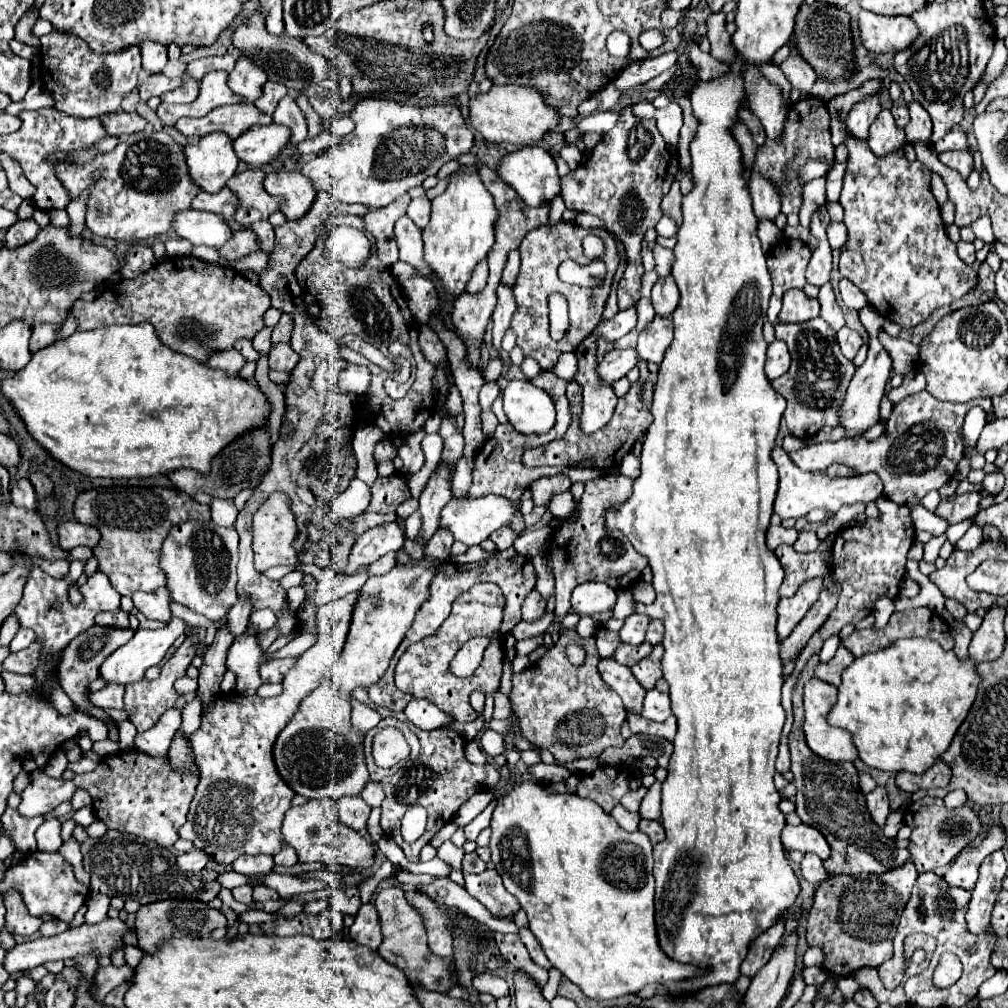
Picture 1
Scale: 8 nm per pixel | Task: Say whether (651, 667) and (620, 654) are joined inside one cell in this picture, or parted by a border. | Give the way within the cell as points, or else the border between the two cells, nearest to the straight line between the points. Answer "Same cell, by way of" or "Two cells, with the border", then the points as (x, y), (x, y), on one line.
Two cells, with the border (631, 668), (633, 668), (637, 663), (639, 663), (639, 661), (646, 659), (648, 656), (651, 656), (653, 646)

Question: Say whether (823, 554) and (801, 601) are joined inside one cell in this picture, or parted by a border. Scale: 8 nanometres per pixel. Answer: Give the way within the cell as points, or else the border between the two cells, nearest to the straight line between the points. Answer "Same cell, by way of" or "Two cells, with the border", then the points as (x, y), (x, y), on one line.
Two cells, with the border (780, 598), (792, 597), (799, 590), (799, 587), (803, 585), (803, 583), (806, 583), (811, 579), (823, 578)

